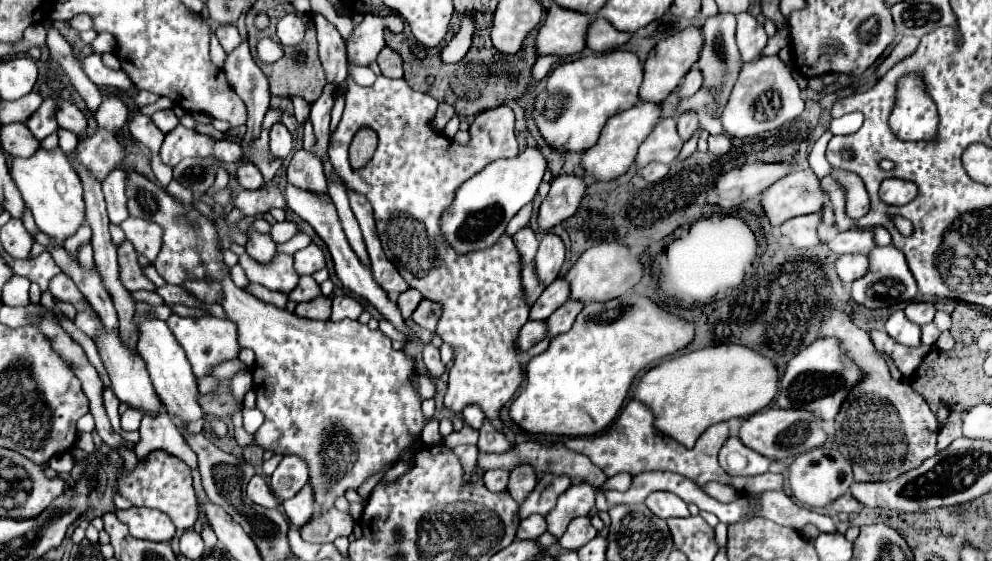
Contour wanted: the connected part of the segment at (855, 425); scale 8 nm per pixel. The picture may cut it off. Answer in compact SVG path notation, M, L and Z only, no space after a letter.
M832 311L824 315L820 337L838 337L846 353L870 377L854 387L836 415L836 443L854 469L854 481L890 481L916 469L926 457L938 453L936 415L908 381L894 381L886 363L876 355L870 335L858 329L848 315Z

